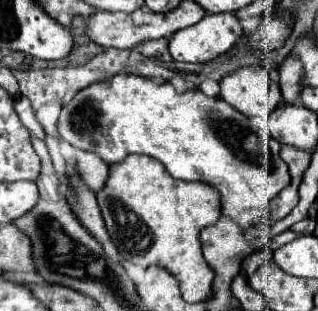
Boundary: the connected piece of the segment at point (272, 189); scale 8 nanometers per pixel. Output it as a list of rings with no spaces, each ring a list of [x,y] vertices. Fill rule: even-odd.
[[[115,75],[109,81],[93,83],[79,91],[75,99],[63,107],[59,115],[59,137],[77,149],[93,151],[107,163],[119,163],[131,153],[143,153],[163,163],[173,179],[201,181],[215,187],[221,195],[221,213],[231,217],[241,229],[265,225],[273,215],[273,201],[291,183],[285,161],[281,159],[279,141],[271,139],[265,119],[251,119],[233,109],[223,99],[211,99],[203,91],[193,89],[177,93],[171,83],[155,85],[147,77],[139,75]]]

